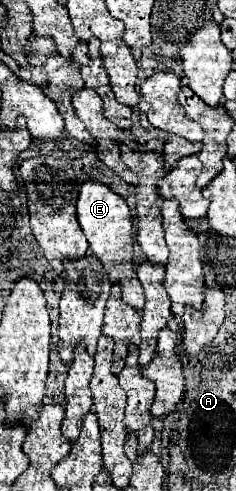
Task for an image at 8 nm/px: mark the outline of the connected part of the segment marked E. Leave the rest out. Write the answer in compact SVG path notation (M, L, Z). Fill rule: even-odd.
M88 180L82 184L80 194L78 194L78 222L80 228L90 244L92 254L102 262L104 270L108 272L109 280L118 284L122 288L122 300L136 308L142 310L144 308L144 292L142 292L142 284L136 278L136 266L134 266L134 252L132 252L132 214L128 210L128 204L124 202L124 198L120 198L118 194L114 194L110 188L106 188L104 184L96 182L96 180Z

